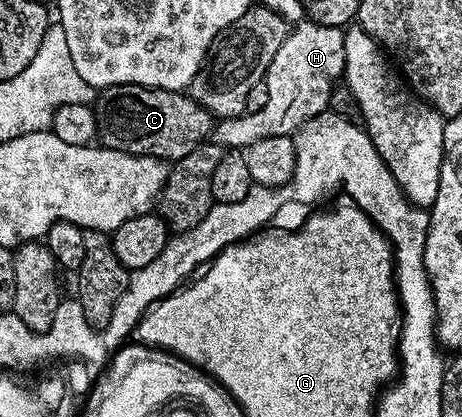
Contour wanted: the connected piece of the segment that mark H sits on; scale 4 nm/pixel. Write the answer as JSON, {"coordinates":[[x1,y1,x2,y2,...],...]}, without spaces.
{"coordinates":[[312,21,296,24,290,30,287,41,279,45,279,53,275,53,275,61,271,61,265,74,267,105,256,113,220,120,214,126,212,142,221,149,244,149,255,141,263,141,263,137,293,135,307,121,329,111,329,98,344,73,345,31]]}

